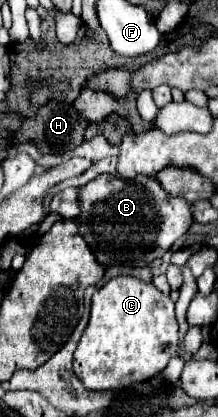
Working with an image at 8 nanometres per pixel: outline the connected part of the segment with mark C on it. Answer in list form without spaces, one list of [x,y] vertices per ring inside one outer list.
[[[115,276],[91,298],[91,318],[79,340],[73,370],[91,390],[117,390],[157,376],[175,356],[179,344],[175,304],[151,282]]]

